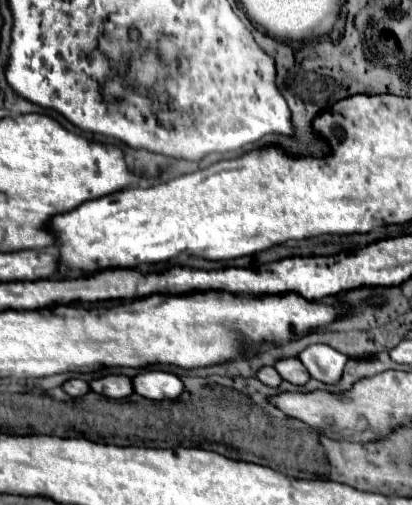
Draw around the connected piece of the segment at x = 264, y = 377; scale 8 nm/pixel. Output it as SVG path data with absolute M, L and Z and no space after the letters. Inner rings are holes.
M263 366L263 368L259 368L257 378L259 378L263 384L267 384L267 386L279 386L279 384L281 384L281 376L279 376L279 372L277 372L273 366Z

